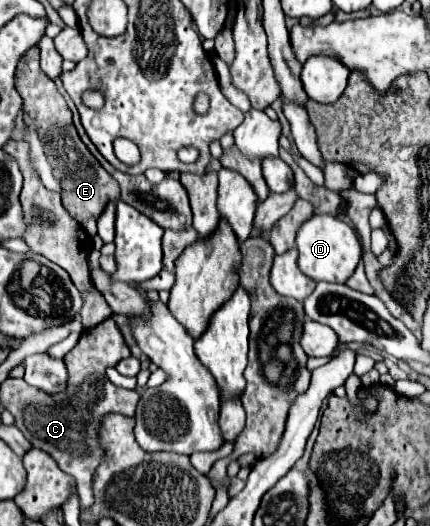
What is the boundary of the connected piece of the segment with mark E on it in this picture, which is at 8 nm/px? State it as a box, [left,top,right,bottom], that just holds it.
[16,46,120,222]

